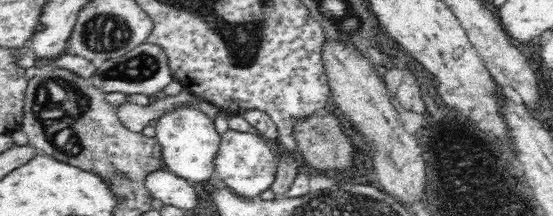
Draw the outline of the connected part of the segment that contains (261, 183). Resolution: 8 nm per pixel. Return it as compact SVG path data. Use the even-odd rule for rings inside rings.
M228 130L224 133L214 165L213 171L217 173L218 179L226 184L226 188L234 189L238 196L246 199L258 199L264 191L271 189L272 183L276 181L279 166L270 145L254 130Z

